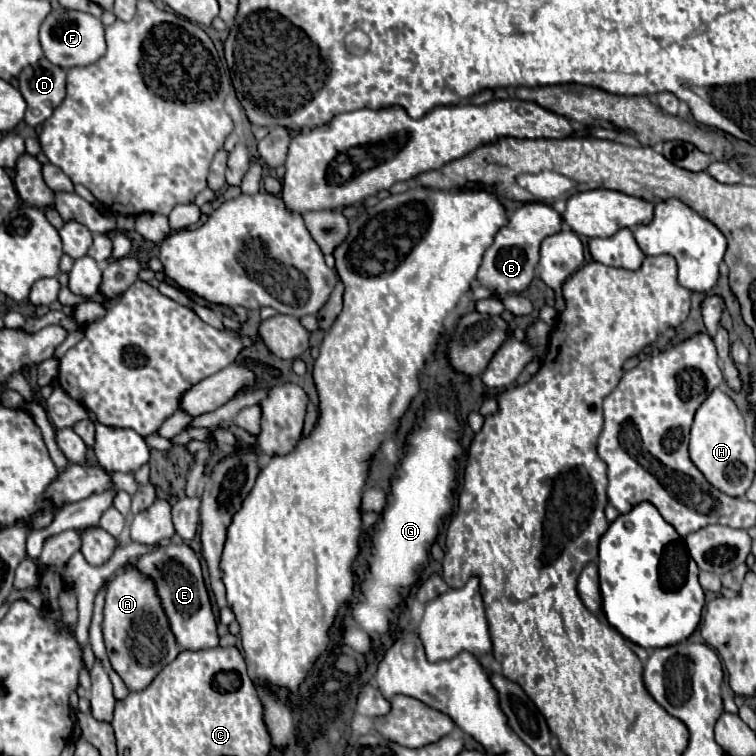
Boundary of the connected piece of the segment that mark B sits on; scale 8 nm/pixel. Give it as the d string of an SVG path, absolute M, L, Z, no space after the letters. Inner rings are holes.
M525 203L519 207L507 221L503 229L495 235L493 245L485 251L483 263L479 267L477 279L483 287L489 287L495 291L497 299L503 299L507 293L523 291L531 279L533 269L539 261L539 245L547 235L559 233L563 229L563 217L559 211L555 211L551 205L545 203Z

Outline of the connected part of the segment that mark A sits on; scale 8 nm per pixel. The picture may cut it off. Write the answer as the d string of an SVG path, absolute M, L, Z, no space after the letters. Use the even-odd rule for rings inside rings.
M129 565L109 583L103 617L103 639L109 661L129 691L145 689L181 651L175 635L171 633L167 615L163 613L163 603L159 601L155 581L151 581L151 577L147 577L135 565Z

